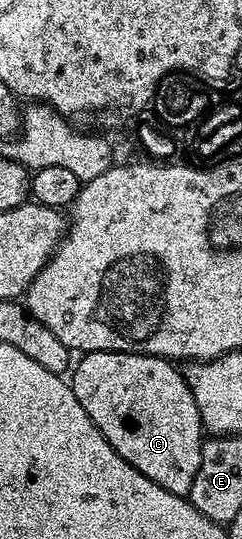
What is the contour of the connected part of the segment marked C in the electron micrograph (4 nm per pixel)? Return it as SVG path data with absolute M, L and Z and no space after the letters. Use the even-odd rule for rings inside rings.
M98 351L86 353L80 360L71 373L75 399L83 403L83 411L87 411L107 443L111 443L111 447L115 447L120 457L127 459L135 471L147 475L151 483L159 483L159 487L188 498L191 483L195 483L195 471L199 471L203 426L195 395L191 395L184 372L172 360L149 357L146 353Z

